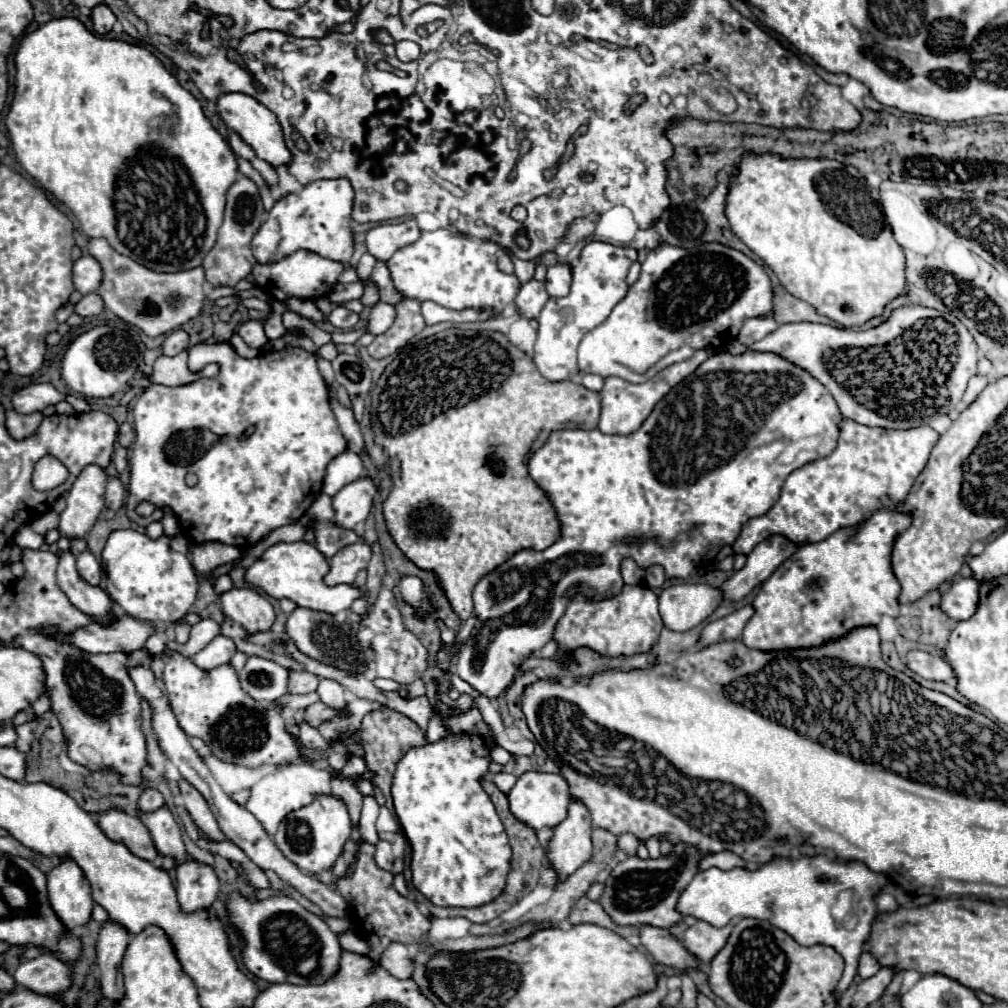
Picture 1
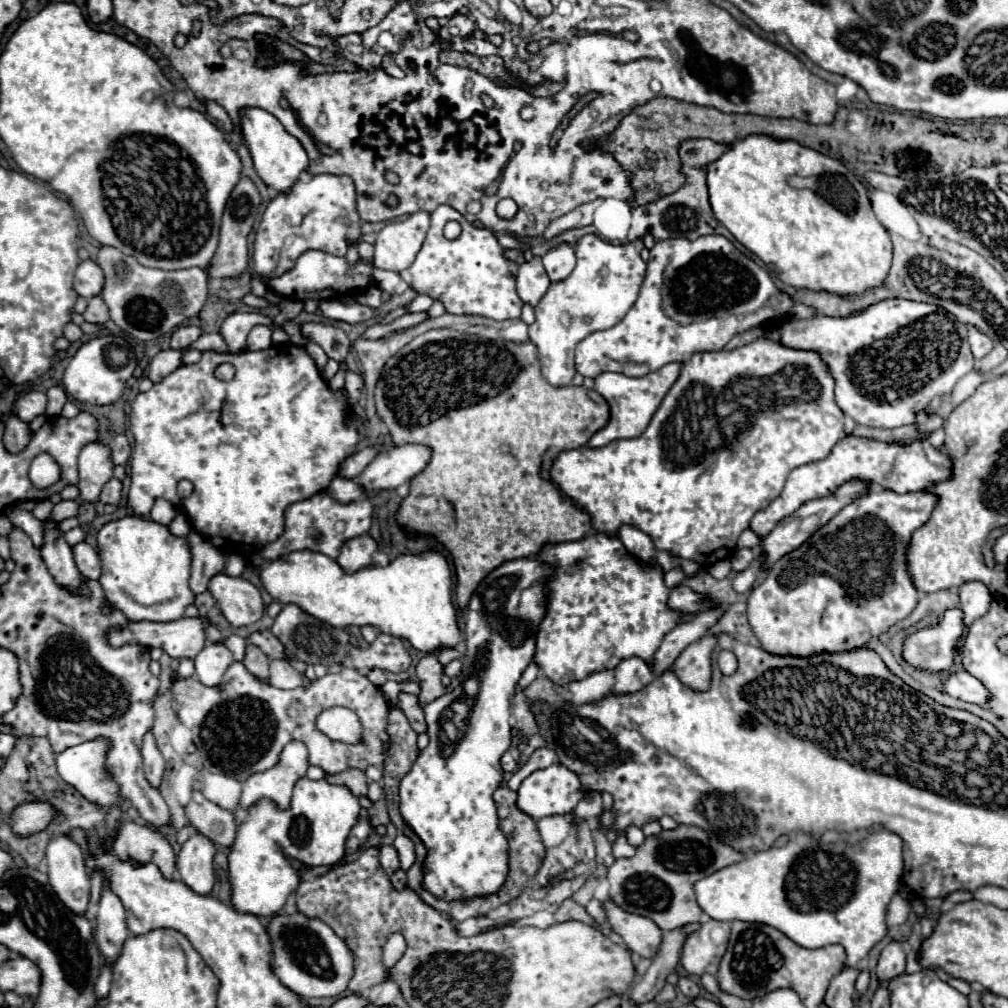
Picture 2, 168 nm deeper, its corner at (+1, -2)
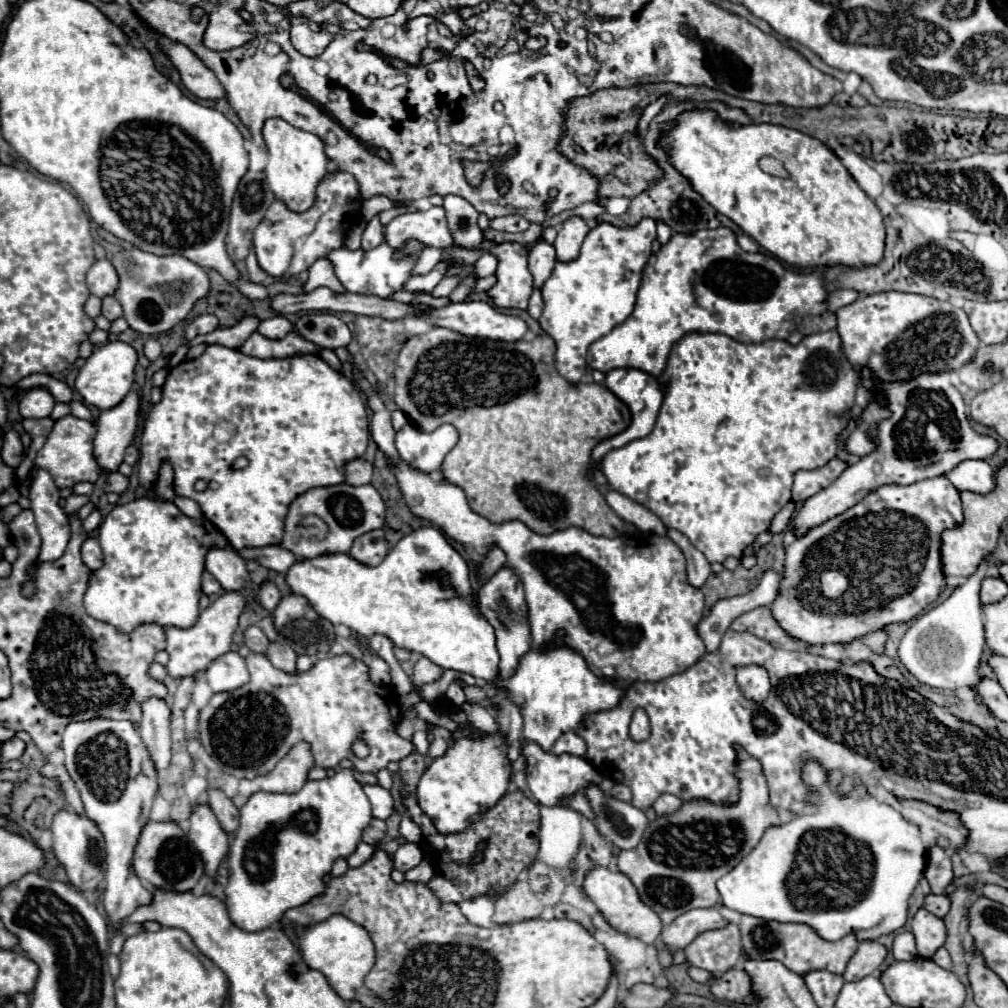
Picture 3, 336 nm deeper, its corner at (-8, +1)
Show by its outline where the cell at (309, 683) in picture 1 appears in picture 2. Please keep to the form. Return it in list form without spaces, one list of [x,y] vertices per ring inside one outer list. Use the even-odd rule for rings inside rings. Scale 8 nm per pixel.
[[[271,659],[269,661],[269,685],[279,689],[295,689],[303,683],[303,675],[293,669],[285,659]]]

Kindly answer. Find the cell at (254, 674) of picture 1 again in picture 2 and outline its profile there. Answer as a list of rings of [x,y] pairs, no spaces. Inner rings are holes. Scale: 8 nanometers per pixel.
[[[247,643],[247,653],[245,653],[243,663],[255,677],[261,677],[263,681],[267,681],[267,677],[269,677],[269,657],[257,645]]]

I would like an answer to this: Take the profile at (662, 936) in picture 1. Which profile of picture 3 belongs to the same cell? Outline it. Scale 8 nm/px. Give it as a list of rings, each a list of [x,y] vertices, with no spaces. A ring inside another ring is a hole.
[[[596,866],[586,874],[586,882],[584,882],[584,890],[588,894],[588,898],[598,906],[598,910],[604,914],[604,918],[608,920],[608,924],[612,928],[616,928],[618,932],[630,936],[630,938],[638,938],[644,944],[654,944],[660,938],[662,932],[662,922],[658,918],[656,912],[652,912],[640,898],[638,892],[634,888],[634,884],[630,882],[628,876],[624,876],[622,872],[610,872],[608,868]]]

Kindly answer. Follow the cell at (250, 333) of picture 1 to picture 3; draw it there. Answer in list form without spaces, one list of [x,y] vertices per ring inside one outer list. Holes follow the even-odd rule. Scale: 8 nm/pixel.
[[[274,316],[268,320],[262,320],[258,326],[258,332],[270,340],[280,340],[292,330],[292,324],[284,316]]]

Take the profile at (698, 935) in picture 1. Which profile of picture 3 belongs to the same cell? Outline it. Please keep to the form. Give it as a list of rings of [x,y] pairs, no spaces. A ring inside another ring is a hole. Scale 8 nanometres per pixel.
[[[730,922],[726,928],[702,932],[684,954],[698,968],[734,968],[740,960],[740,930]]]

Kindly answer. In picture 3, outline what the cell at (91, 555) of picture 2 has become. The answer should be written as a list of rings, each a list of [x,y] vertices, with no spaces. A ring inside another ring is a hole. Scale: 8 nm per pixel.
[[[88,538],[88,540],[82,544],[82,560],[84,560],[84,564],[86,564],[92,572],[102,568],[104,554],[102,554],[102,548],[100,548],[100,544],[98,544],[96,538]]]

